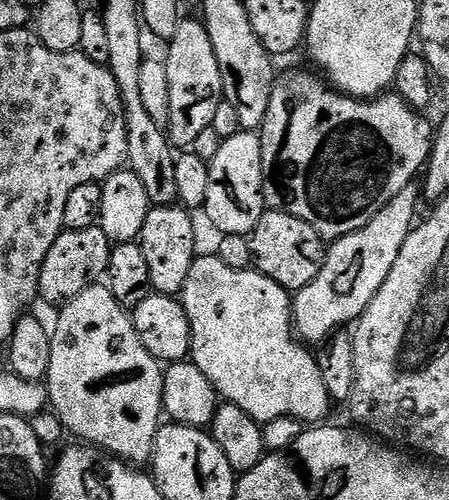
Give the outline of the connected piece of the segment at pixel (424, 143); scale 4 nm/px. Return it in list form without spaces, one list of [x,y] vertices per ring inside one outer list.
[[[287,71],[284,75],[282,72],[272,85],[270,95],[267,96],[267,107],[263,110],[263,121],[257,131],[261,143],[263,202],[272,211],[284,211],[305,221],[305,225],[313,225],[315,232],[325,241],[334,241],[364,227],[382,207],[389,205],[389,201],[397,197],[397,193],[401,193],[401,189],[416,182],[417,176],[427,166],[427,158],[431,156],[433,127],[422,119],[424,116],[420,112],[412,109],[405,100],[394,93],[384,93],[370,99],[353,99],[332,89],[318,74],[315,75],[310,75],[307,71]]]

